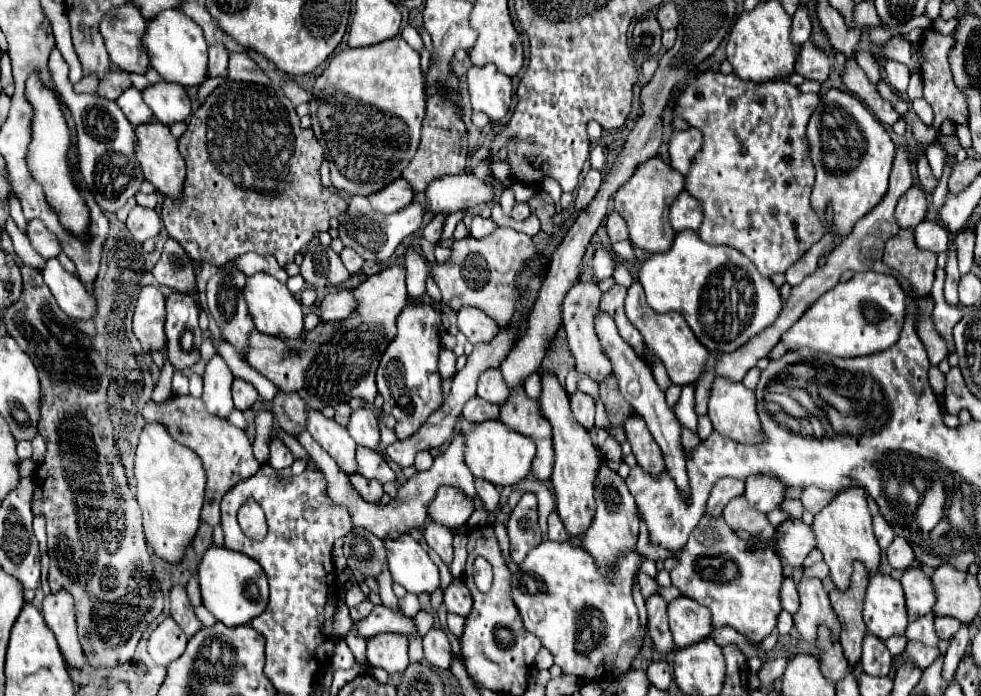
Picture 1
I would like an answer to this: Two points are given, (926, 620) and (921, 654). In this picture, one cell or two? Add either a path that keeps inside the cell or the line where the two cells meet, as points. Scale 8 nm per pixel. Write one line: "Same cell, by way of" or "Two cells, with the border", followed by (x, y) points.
Two cells, with the border (909, 641), (917, 640), (931, 647), (937, 646)

